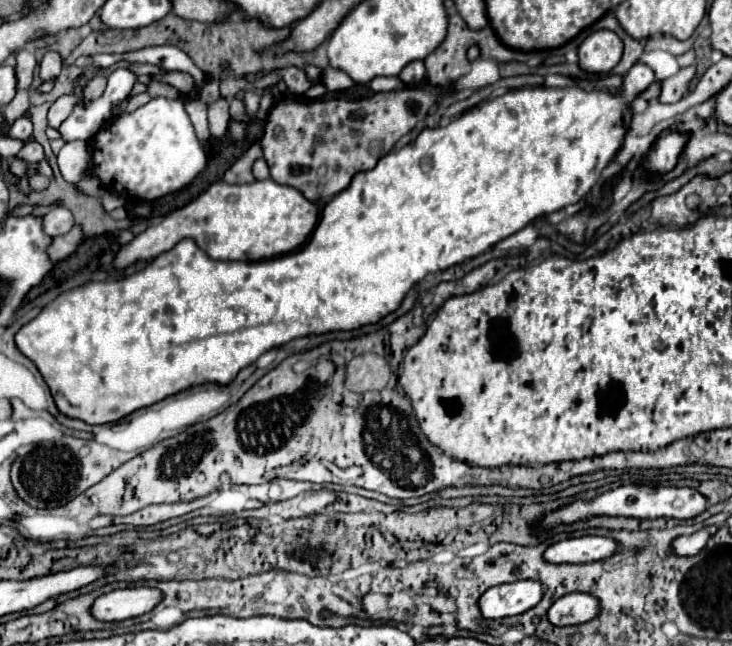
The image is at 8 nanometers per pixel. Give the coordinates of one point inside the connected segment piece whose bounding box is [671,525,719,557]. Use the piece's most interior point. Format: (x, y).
(688, 545)

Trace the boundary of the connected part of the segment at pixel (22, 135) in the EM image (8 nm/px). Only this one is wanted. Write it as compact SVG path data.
M19 117L13 125L11 125L11 129L9 129L9 137L15 137L15 139L29 139L33 135L33 123L31 123L31 119L29 117Z

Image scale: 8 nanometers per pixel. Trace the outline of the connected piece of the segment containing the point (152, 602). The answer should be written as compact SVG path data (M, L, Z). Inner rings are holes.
M149 587L115 589L97 597L89 613L97 621L123 621L151 611L159 603L159 599L161 599L161 593Z

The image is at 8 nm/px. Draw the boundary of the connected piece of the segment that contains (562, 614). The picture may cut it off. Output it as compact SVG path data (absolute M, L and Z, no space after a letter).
M569 593L559 597L547 611L549 623L557 627L579 625L593 619L599 613L599 603L593 595L587 593Z

